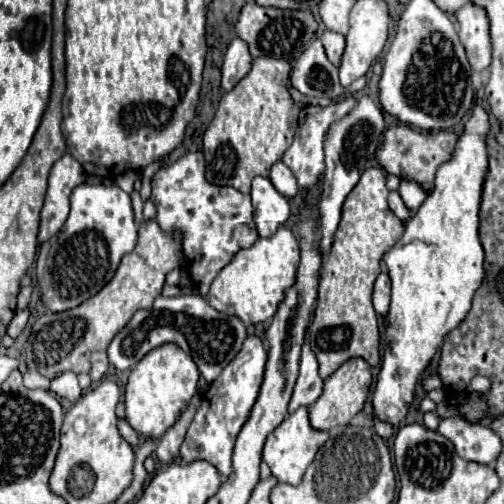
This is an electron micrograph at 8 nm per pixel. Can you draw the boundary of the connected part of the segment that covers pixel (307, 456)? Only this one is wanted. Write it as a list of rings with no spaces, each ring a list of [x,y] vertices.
[[[301,406],[297,412],[289,414],[269,436],[267,436],[267,442],[265,442],[265,448],[263,448],[263,460],[269,464],[273,476],[279,480],[279,482],[285,482],[285,484],[299,484],[307,466],[313,462],[317,450],[329,440],[329,432],[323,432],[323,430],[315,430],[311,424],[309,424],[309,414],[307,414],[307,408]]]

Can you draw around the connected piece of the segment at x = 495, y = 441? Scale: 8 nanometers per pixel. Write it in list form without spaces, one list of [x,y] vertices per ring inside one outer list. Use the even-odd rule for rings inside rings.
[[[461,416],[441,420],[437,432],[449,438],[457,454],[469,462],[493,464],[501,452],[501,440],[489,426],[473,424]]]

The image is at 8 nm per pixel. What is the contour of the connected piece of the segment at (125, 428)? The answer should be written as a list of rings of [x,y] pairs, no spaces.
[[[119,420],[119,432],[121,432],[121,436],[123,436],[133,448],[139,446],[139,434],[129,426],[127,420]]]

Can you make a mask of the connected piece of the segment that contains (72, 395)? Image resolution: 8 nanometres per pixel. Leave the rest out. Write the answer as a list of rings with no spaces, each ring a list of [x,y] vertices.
[[[73,372],[57,374],[57,378],[51,380],[49,390],[55,392],[57,396],[65,398],[65,400],[71,400],[71,402],[77,402],[81,398],[81,388],[77,384],[77,374],[73,374]]]

